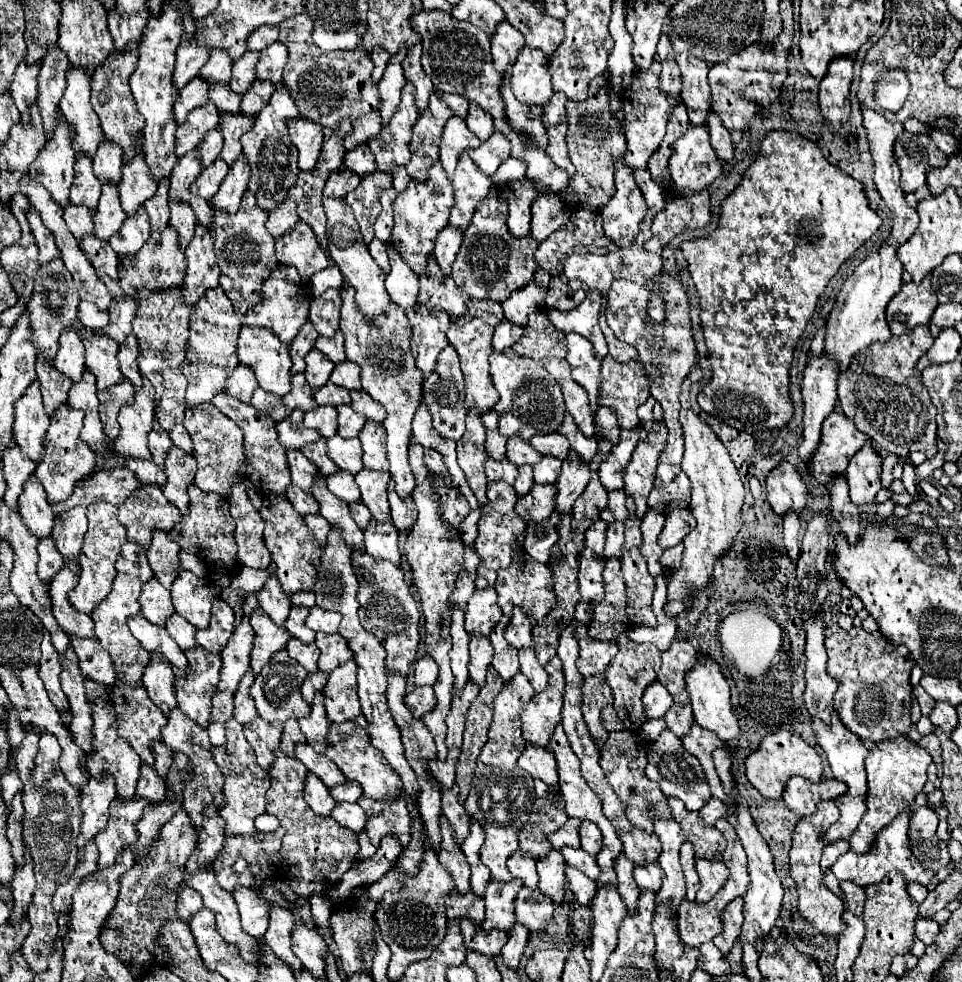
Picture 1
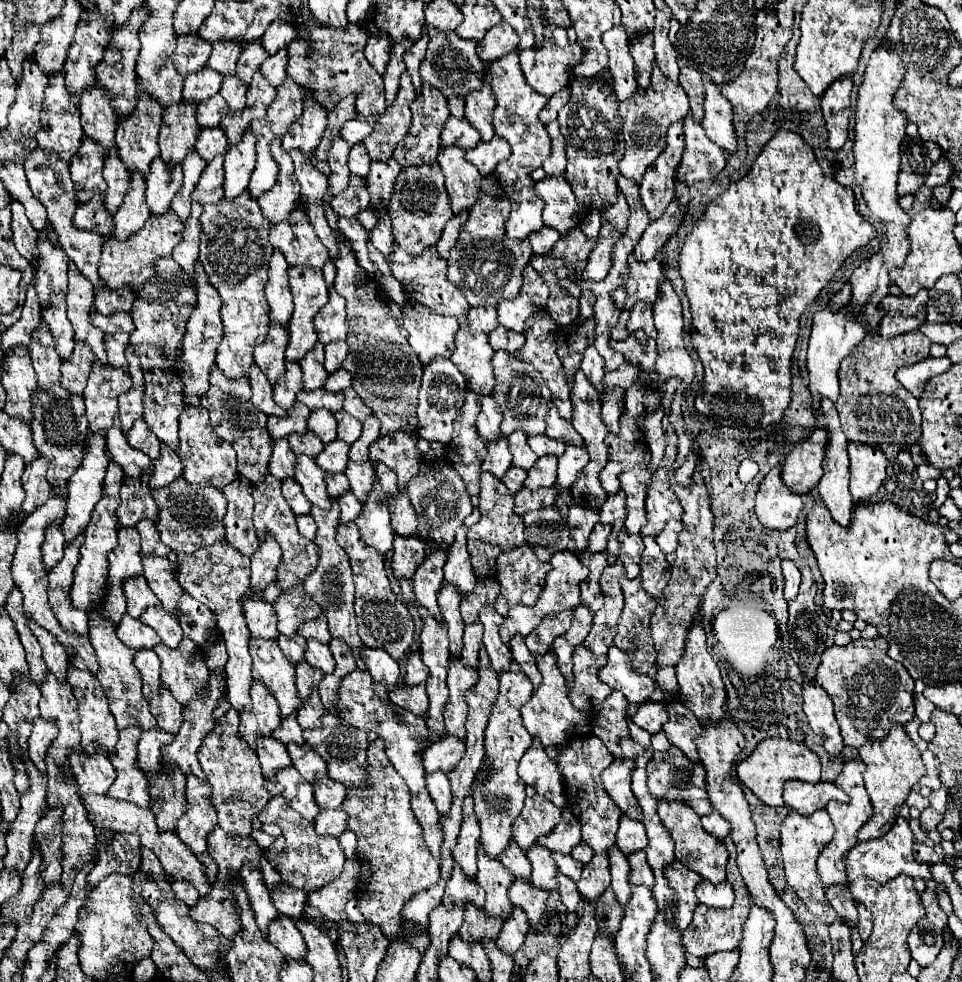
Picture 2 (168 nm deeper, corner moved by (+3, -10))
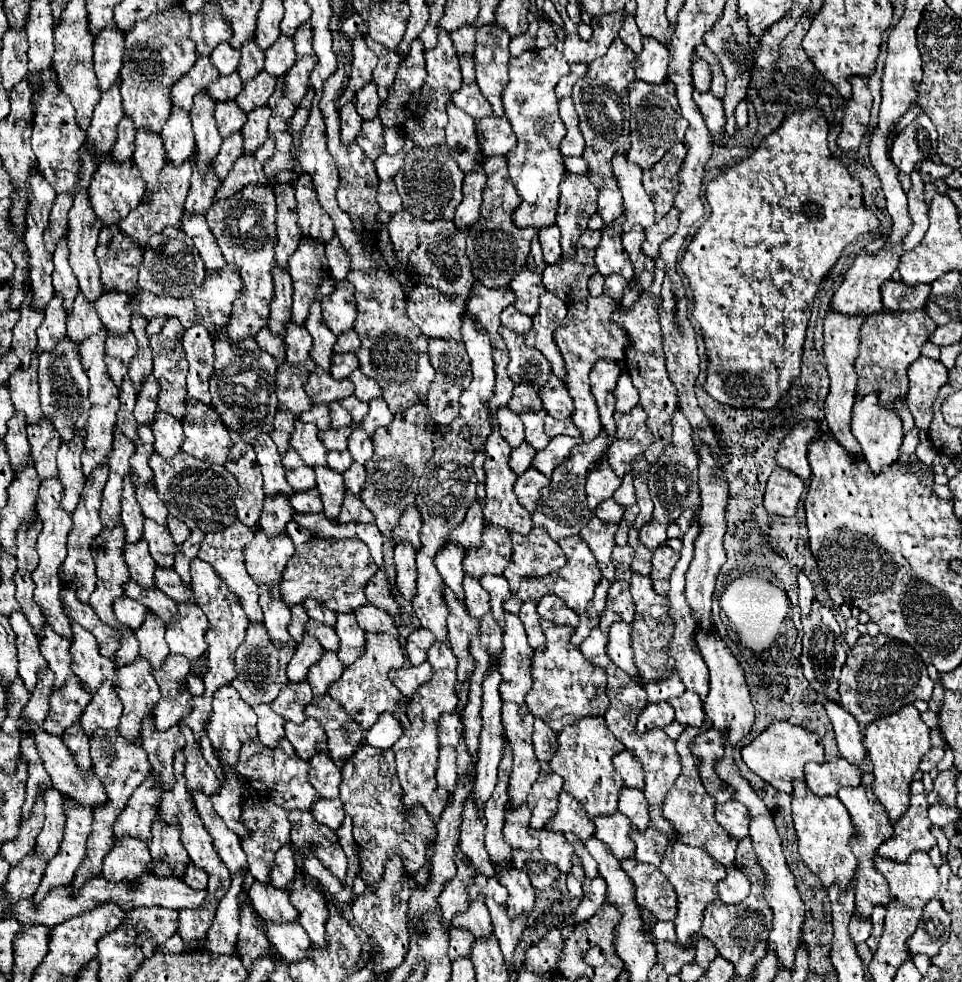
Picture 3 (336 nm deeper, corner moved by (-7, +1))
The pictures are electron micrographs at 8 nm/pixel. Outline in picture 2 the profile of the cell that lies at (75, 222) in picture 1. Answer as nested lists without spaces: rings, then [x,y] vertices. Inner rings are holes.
[[[97,194],[91,200],[77,206],[75,212],[75,226],[81,230],[97,232],[99,236],[109,236],[115,228],[113,216],[105,208],[105,196]]]

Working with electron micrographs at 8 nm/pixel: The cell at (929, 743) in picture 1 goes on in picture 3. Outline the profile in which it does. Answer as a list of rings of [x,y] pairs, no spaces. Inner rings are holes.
[[[933,747],[925,757],[923,757],[923,763],[921,763],[921,771],[923,773],[929,773],[931,769],[935,769],[935,765],[943,759],[943,755],[945,755],[945,749],[943,747]]]

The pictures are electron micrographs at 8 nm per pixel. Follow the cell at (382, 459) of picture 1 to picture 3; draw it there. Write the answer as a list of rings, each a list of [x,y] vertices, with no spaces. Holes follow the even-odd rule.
[[[377,397],[369,403],[369,413],[365,415],[363,423],[361,423],[361,429],[367,429],[367,433],[375,433],[377,427],[381,425],[389,425],[393,421],[393,415],[391,411],[387,409],[387,403],[383,397]]]

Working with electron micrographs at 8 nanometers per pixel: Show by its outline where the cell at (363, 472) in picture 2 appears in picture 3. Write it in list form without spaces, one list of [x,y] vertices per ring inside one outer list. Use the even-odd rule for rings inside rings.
[[[355,427],[349,437],[349,453],[351,453],[353,461],[359,465],[367,465],[367,461],[375,453],[371,437],[361,427]]]

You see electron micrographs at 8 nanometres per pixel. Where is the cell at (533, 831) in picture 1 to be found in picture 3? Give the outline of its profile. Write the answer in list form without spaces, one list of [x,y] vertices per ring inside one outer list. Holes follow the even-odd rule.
[[[545,771],[539,773],[539,777],[527,797],[527,805],[533,813],[529,825],[533,829],[543,829],[547,825],[547,821],[555,815],[557,793],[561,793],[561,785],[563,785],[563,779],[559,779],[559,775],[545,773]]]

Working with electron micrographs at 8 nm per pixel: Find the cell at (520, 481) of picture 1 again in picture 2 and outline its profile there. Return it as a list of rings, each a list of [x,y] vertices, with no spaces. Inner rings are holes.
[[[509,466],[509,470],[505,472],[505,476],[501,478],[503,484],[509,488],[509,492],[517,492],[517,488],[523,488],[523,482],[525,482],[525,476],[527,472],[523,468],[517,468],[517,466]]]

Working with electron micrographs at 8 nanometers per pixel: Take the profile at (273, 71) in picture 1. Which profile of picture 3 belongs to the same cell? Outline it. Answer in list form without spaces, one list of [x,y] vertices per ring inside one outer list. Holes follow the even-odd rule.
[[[309,21],[303,23],[303,25],[295,31],[293,43],[295,43],[295,53],[297,53],[297,57],[313,55],[313,49],[311,49],[311,25],[309,25]]]

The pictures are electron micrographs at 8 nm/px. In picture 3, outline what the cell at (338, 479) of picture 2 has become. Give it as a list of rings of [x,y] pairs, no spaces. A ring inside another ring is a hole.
[[[331,451],[331,453],[327,453],[327,463],[333,471],[345,473],[353,461],[351,461],[351,455],[347,451]]]

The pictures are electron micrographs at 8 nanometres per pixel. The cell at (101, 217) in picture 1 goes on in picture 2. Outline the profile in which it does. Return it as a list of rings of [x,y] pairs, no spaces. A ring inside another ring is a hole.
[[[109,148],[109,156],[105,158],[105,168],[103,168],[103,178],[109,186],[105,192],[105,198],[107,198],[105,206],[109,208],[111,214],[115,214],[129,188],[129,172],[125,164],[121,164],[117,148]]]

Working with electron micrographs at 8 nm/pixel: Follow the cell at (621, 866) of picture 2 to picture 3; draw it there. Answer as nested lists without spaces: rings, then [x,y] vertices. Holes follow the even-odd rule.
[[[619,811],[611,817],[597,817],[595,819],[595,837],[599,837],[605,845],[609,845],[611,853],[617,861],[625,861],[625,857],[635,855],[635,843],[629,837],[631,823]]]

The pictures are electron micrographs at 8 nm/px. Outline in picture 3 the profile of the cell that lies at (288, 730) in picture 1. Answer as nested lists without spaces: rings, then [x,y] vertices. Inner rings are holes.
[[[307,681],[301,683],[287,683],[279,697],[275,699],[275,703],[271,703],[271,709],[281,715],[285,721],[293,721],[293,723],[303,723],[307,719],[305,715],[305,707],[311,703],[313,693],[311,687],[307,685]]]

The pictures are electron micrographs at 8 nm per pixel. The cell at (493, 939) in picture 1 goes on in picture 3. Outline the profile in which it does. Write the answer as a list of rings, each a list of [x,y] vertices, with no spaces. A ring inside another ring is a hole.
[[[477,875],[475,883],[469,887],[471,901],[477,895],[491,895],[499,905],[507,905],[507,889],[503,889],[503,885],[499,885],[499,881],[495,877]]]

